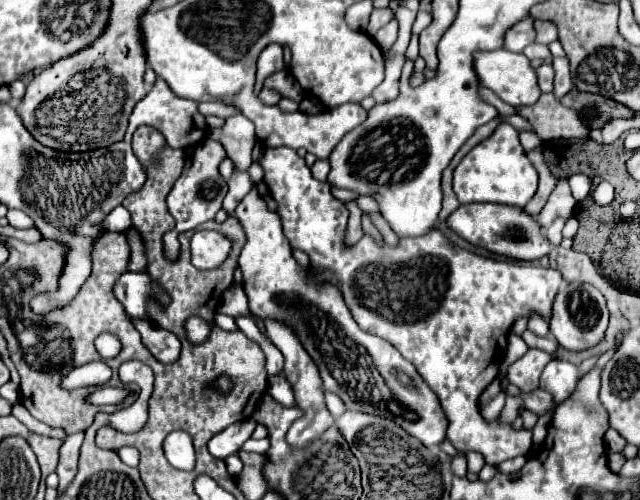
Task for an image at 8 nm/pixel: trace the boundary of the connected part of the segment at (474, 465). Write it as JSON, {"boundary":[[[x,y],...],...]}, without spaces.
{"boundary":[[[468,452],[466,456],[468,456],[468,470],[478,474],[478,472],[482,470],[482,466],[486,464],[486,462],[484,462],[484,456],[482,456],[480,452]]]}

